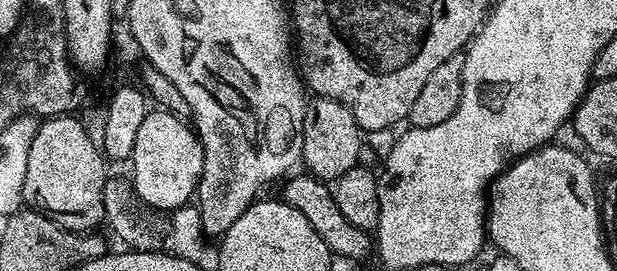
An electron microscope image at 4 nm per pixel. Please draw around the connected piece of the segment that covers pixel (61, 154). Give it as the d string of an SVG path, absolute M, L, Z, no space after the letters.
M64 114L44 119L42 123L40 123L37 134L33 138L33 146L29 146L29 166L25 166L23 198L28 209L42 212L44 216L49 217L53 222L57 222L62 228L68 228L70 232L90 232L98 229L100 227L98 224L102 225L105 220L105 202L102 201L102 194L103 184L108 180L109 171L107 171L106 166L108 167L108 165L105 163L105 157L101 151L100 145L97 143L96 137L94 140L94 138L87 133L86 126L83 125L81 121L75 119L79 118L71 114Z

